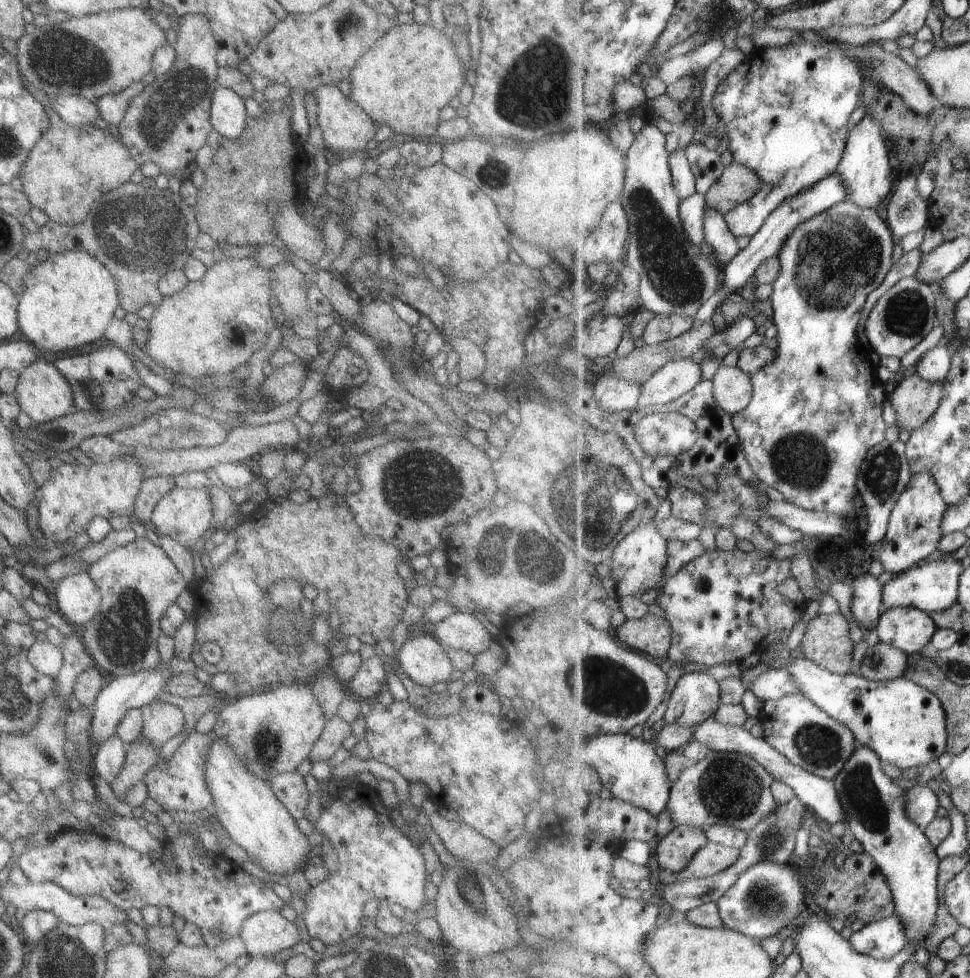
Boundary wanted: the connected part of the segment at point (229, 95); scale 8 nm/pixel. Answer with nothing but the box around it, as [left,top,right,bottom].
[210,87,246,140]

